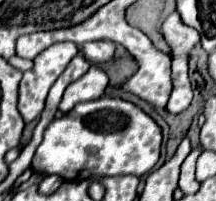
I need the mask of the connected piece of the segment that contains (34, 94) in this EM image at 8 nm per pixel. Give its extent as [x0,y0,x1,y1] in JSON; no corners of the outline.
[19,43,73,123]

